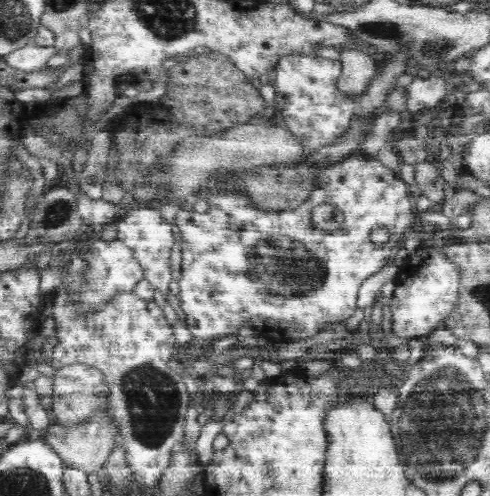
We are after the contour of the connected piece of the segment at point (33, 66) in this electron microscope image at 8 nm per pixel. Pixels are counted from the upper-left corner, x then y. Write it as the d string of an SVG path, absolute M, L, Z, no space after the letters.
M28 44L25 48L20 48L3 59L9 66L23 72L35 72L45 70L46 64L52 56L58 53L55 47L43 47L36 44Z

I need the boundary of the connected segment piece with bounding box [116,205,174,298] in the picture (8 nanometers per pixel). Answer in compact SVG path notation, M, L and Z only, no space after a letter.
M136 205L127 210L116 225L117 238L133 250L135 259L143 268L144 279L166 298L170 294L170 282L173 281L170 273L171 248L174 246L171 224L162 218L159 208Z

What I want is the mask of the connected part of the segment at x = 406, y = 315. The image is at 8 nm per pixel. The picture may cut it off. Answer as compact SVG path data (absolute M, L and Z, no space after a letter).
M426 244L420 250L416 250L414 254L408 255L405 266L396 276L394 293L389 304L392 313L392 334L398 338L412 339L432 335L434 330L443 327L443 320L458 302L459 274L459 268L432 245Z

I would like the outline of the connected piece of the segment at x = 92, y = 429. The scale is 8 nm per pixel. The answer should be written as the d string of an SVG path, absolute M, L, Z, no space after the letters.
M96 411L90 415L84 423L79 425L66 426L58 422L52 422L44 432L44 442L50 445L60 455L64 465L76 467L86 474L95 470L100 472L110 452L116 446L116 440L120 439L118 424L114 425L108 413Z

